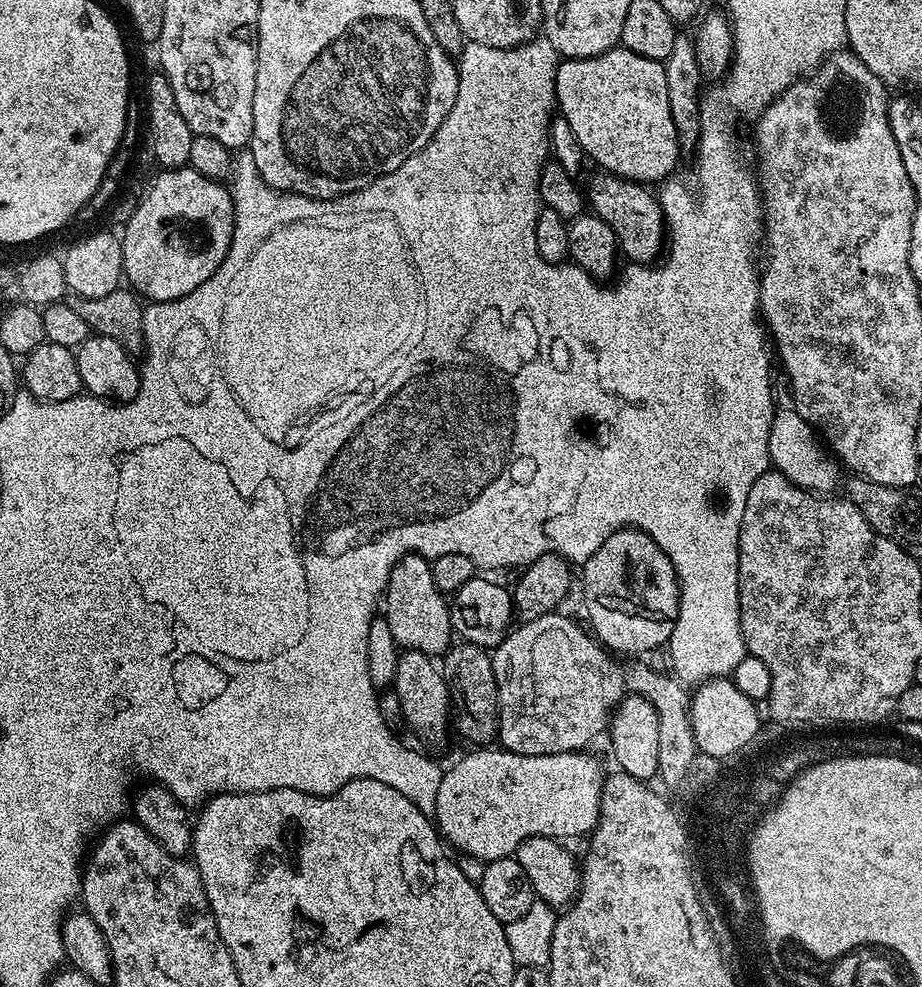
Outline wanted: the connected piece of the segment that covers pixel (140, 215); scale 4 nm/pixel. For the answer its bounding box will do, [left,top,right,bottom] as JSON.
[122,166,236,302]

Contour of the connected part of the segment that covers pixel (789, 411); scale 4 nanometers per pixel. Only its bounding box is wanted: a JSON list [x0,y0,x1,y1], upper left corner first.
[768,407,841,494]

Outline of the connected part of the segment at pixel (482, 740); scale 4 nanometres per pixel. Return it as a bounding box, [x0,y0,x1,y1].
[440,642,499,746]

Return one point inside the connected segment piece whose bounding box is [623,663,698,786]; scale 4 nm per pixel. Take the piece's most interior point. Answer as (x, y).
(672, 701)

